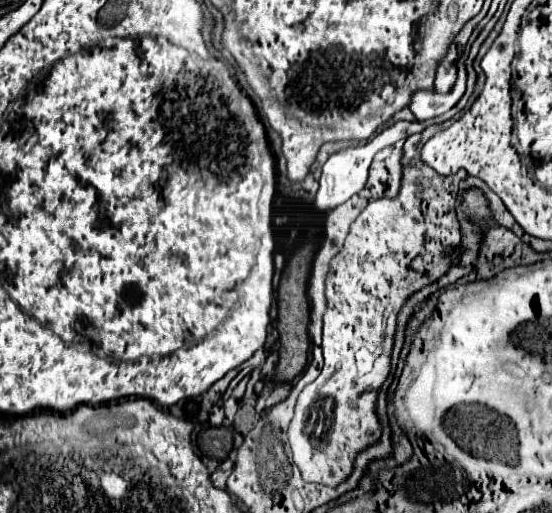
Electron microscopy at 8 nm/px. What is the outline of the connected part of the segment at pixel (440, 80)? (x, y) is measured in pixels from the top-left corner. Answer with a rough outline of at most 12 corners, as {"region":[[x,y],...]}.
{"region":[[457,36],[437,66],[435,88],[447,92],[455,84],[459,46]]}

